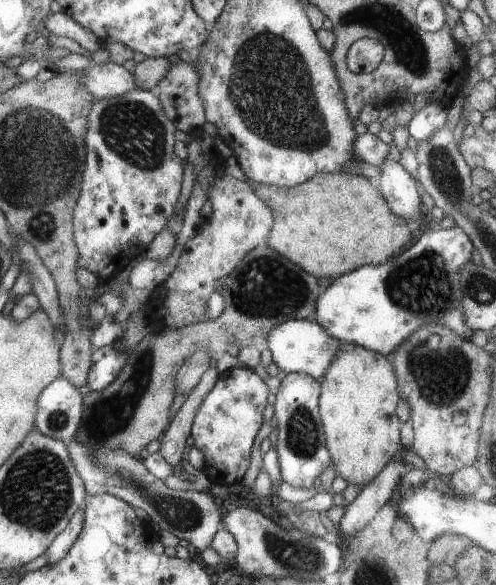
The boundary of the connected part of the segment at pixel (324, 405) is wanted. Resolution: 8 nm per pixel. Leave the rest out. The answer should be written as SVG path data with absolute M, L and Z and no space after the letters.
M339 341L339 351L322 377L318 409L326 430L331 465L342 485L362 488L369 484L402 447L399 429L402 422L395 415L395 405L401 402L397 395L391 363L380 353Z

